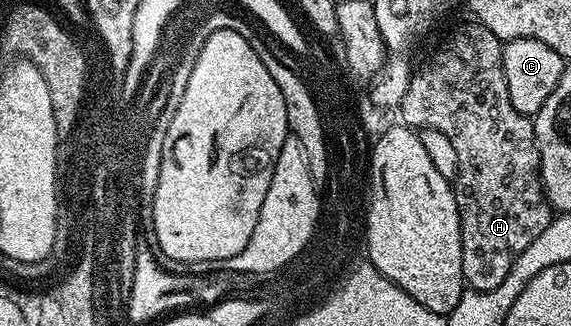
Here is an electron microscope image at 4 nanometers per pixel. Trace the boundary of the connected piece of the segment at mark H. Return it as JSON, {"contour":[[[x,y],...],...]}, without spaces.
{"contour":[[[480,23],[465,25],[453,33],[442,49],[430,55],[429,61],[412,70],[407,95],[399,106],[400,120],[418,130],[443,131],[459,155],[459,171],[453,194],[461,220],[463,275],[470,289],[491,291],[507,279],[507,271],[527,251],[528,245],[553,220],[551,208],[541,183],[541,152],[537,149],[534,118],[520,113],[511,103],[507,75],[503,71],[503,42]]]}

